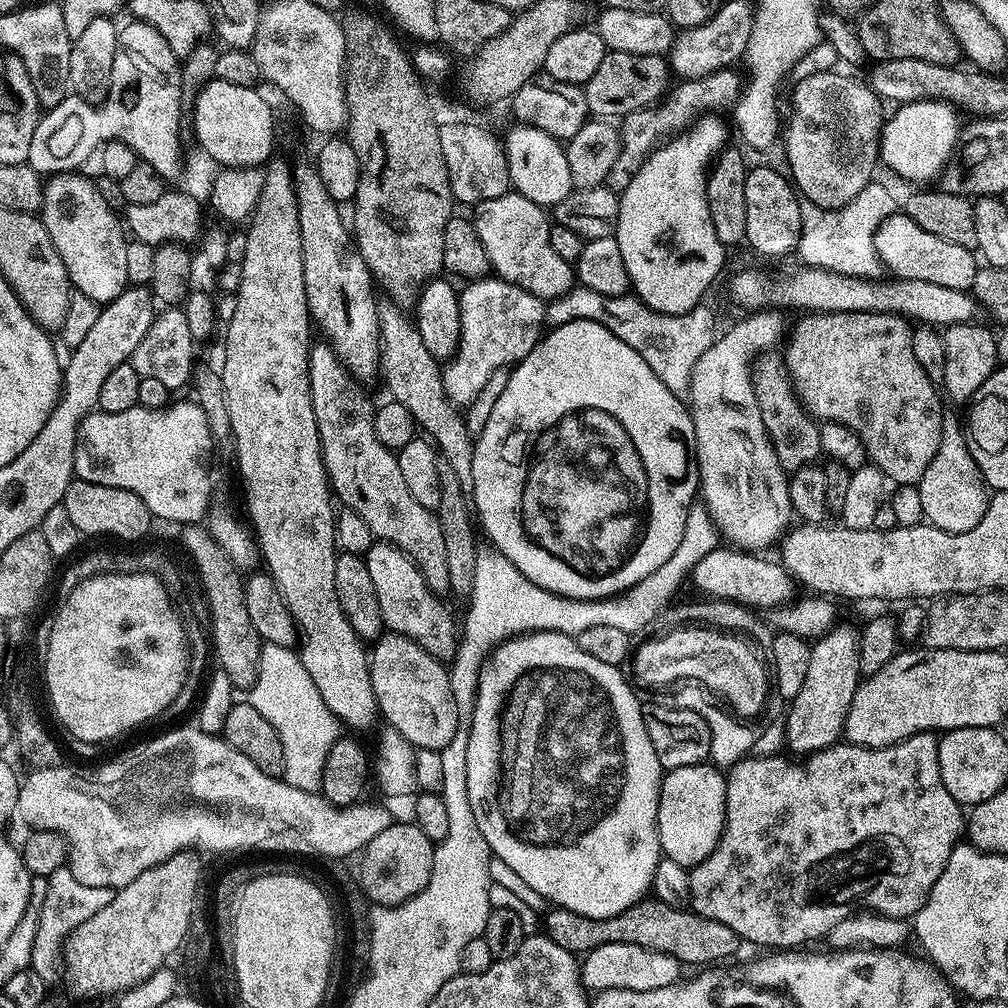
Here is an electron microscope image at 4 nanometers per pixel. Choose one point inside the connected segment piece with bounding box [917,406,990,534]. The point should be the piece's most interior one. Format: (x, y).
(954, 495)

